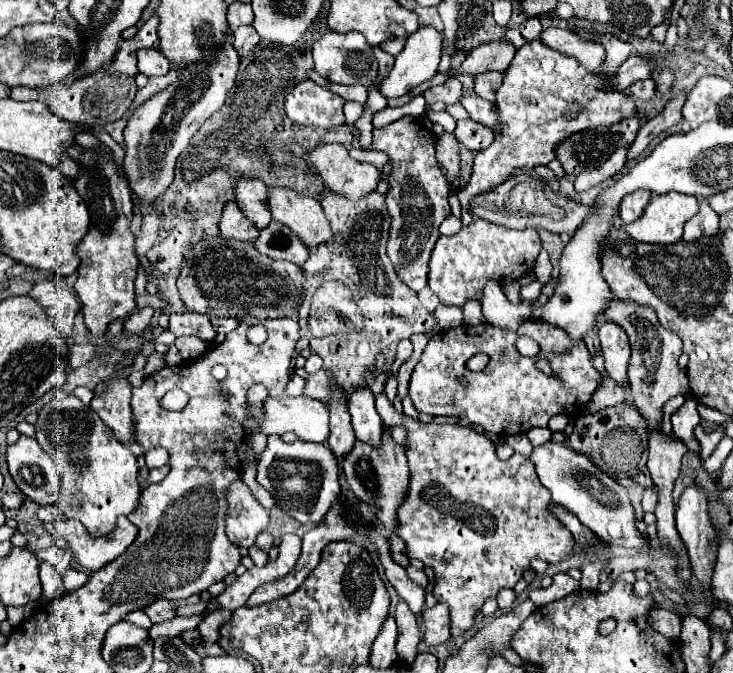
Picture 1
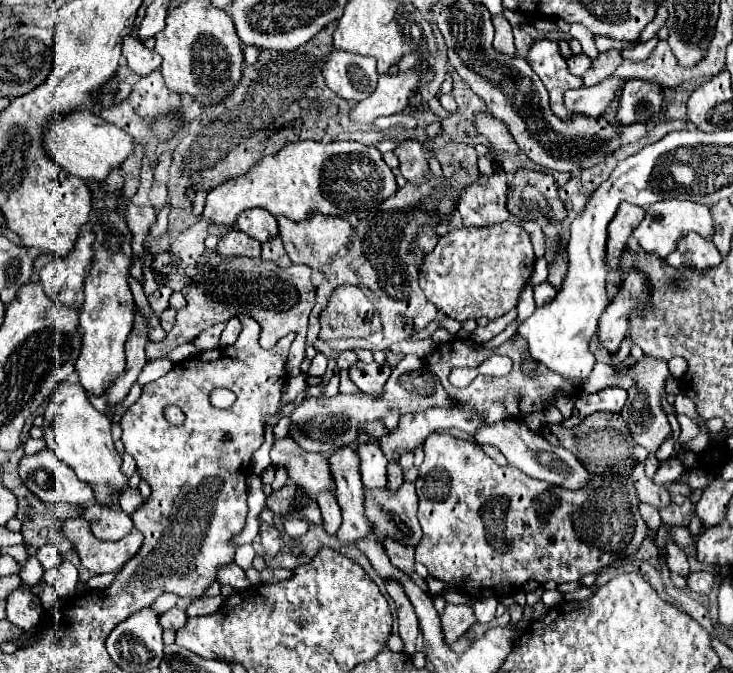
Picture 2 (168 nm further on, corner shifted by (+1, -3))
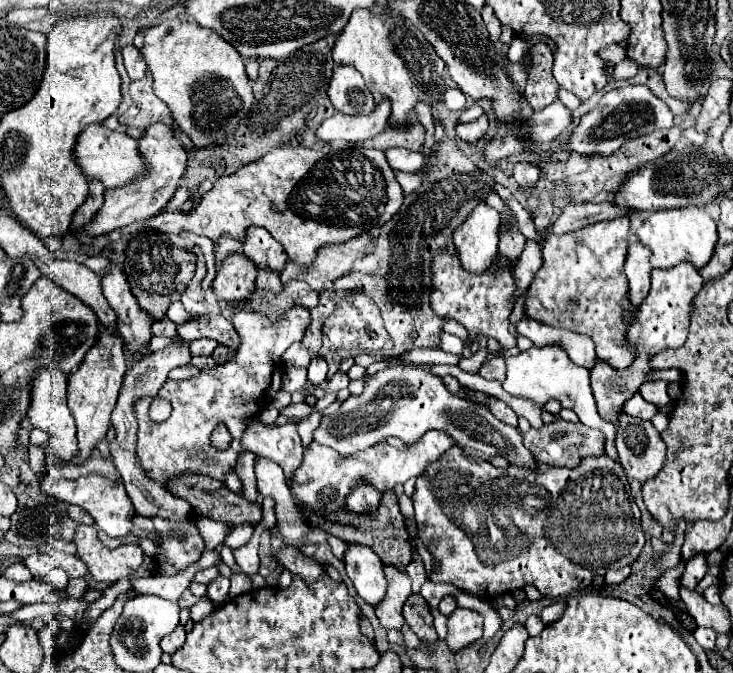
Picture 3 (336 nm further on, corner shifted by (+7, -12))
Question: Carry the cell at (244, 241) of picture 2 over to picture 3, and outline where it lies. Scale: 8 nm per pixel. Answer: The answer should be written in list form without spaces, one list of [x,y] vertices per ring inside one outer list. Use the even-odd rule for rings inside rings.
[[[233,252],[225,260],[221,260],[217,276],[213,280],[213,290],[221,310],[241,306],[253,292],[255,276],[257,268],[253,260],[247,260],[245,254]]]

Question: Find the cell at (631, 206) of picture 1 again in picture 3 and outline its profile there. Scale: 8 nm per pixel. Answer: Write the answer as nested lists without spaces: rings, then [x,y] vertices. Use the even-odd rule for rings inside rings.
[[[629,216],[603,220],[569,234],[547,234],[543,242],[543,266],[535,274],[525,300],[527,316],[547,326],[589,336],[595,342],[597,360],[605,360],[613,368],[633,364],[633,350],[623,346],[629,328],[629,324],[623,324],[623,308],[631,308],[623,274],[627,242]]]

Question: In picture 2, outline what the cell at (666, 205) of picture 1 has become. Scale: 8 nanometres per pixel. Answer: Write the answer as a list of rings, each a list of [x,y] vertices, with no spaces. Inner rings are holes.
[[[667,199],[667,201],[659,201],[655,205],[651,205],[647,211],[645,211],[645,217],[641,221],[641,225],[633,231],[635,239],[639,241],[639,245],[643,247],[643,251],[647,253],[653,253],[657,257],[667,257],[671,251],[675,251],[679,239],[687,233],[699,233],[701,237],[705,239],[713,239],[713,231],[715,231],[715,225],[713,225],[713,215],[711,215],[711,209],[707,205],[699,205],[699,203],[693,203],[693,201],[681,201],[681,199]]]

